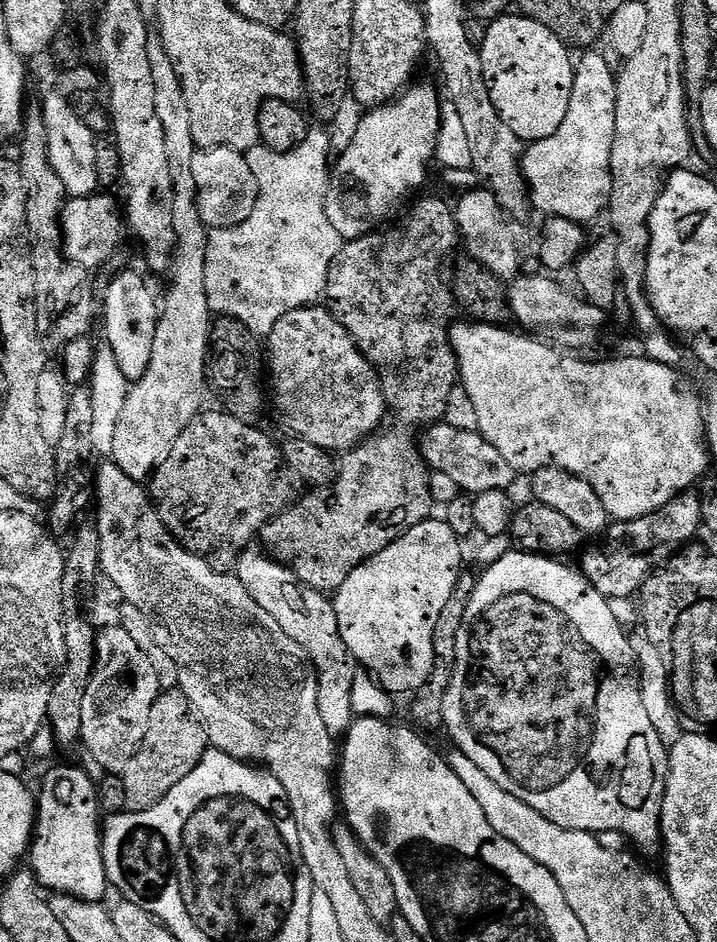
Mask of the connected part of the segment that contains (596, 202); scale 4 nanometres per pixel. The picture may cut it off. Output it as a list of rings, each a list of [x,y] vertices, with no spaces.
[[[588,50],[581,60],[575,65],[574,88],[571,90],[570,107],[566,112],[566,118],[562,120],[561,126],[550,136],[550,138],[533,141],[523,153],[521,157],[521,168],[524,172],[524,178],[528,183],[530,202],[534,208],[538,208],[544,212],[543,215],[553,217],[565,217],[570,221],[579,224],[587,224],[586,222],[602,216],[608,209],[610,198],[613,194],[613,174],[610,170],[610,162],[612,161],[614,133],[617,129],[617,82],[615,69],[611,68],[609,62],[596,50]]]

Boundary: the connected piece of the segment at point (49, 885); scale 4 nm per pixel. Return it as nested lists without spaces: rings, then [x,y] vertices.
[[[60,766],[45,776],[42,790],[38,792],[36,829],[29,862],[37,883],[47,891],[92,903],[106,900],[110,885],[105,870],[98,792],[93,780],[82,769]]]

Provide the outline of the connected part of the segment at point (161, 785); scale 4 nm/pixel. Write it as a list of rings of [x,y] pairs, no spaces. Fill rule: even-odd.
[[[179,690],[161,691],[160,697],[154,702],[154,710],[150,710],[150,726],[146,730],[146,738],[134,754],[134,758],[130,758],[130,766],[126,766],[126,770],[122,773],[123,807],[130,812],[141,812],[162,802],[162,798],[166,798],[166,794],[170,794],[170,790],[174,790],[174,786],[178,786],[178,782],[182,782],[182,778],[186,778],[186,774],[190,774],[190,770],[198,766],[198,762],[204,757],[205,752],[209,751],[209,748],[207,731],[186,694]]]

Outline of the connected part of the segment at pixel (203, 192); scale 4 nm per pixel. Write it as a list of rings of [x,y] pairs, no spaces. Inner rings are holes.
[[[202,148],[194,154],[194,186],[198,194],[198,214],[209,230],[213,228],[233,228],[250,214],[260,197],[260,187],[250,170],[248,157],[232,148]]]

